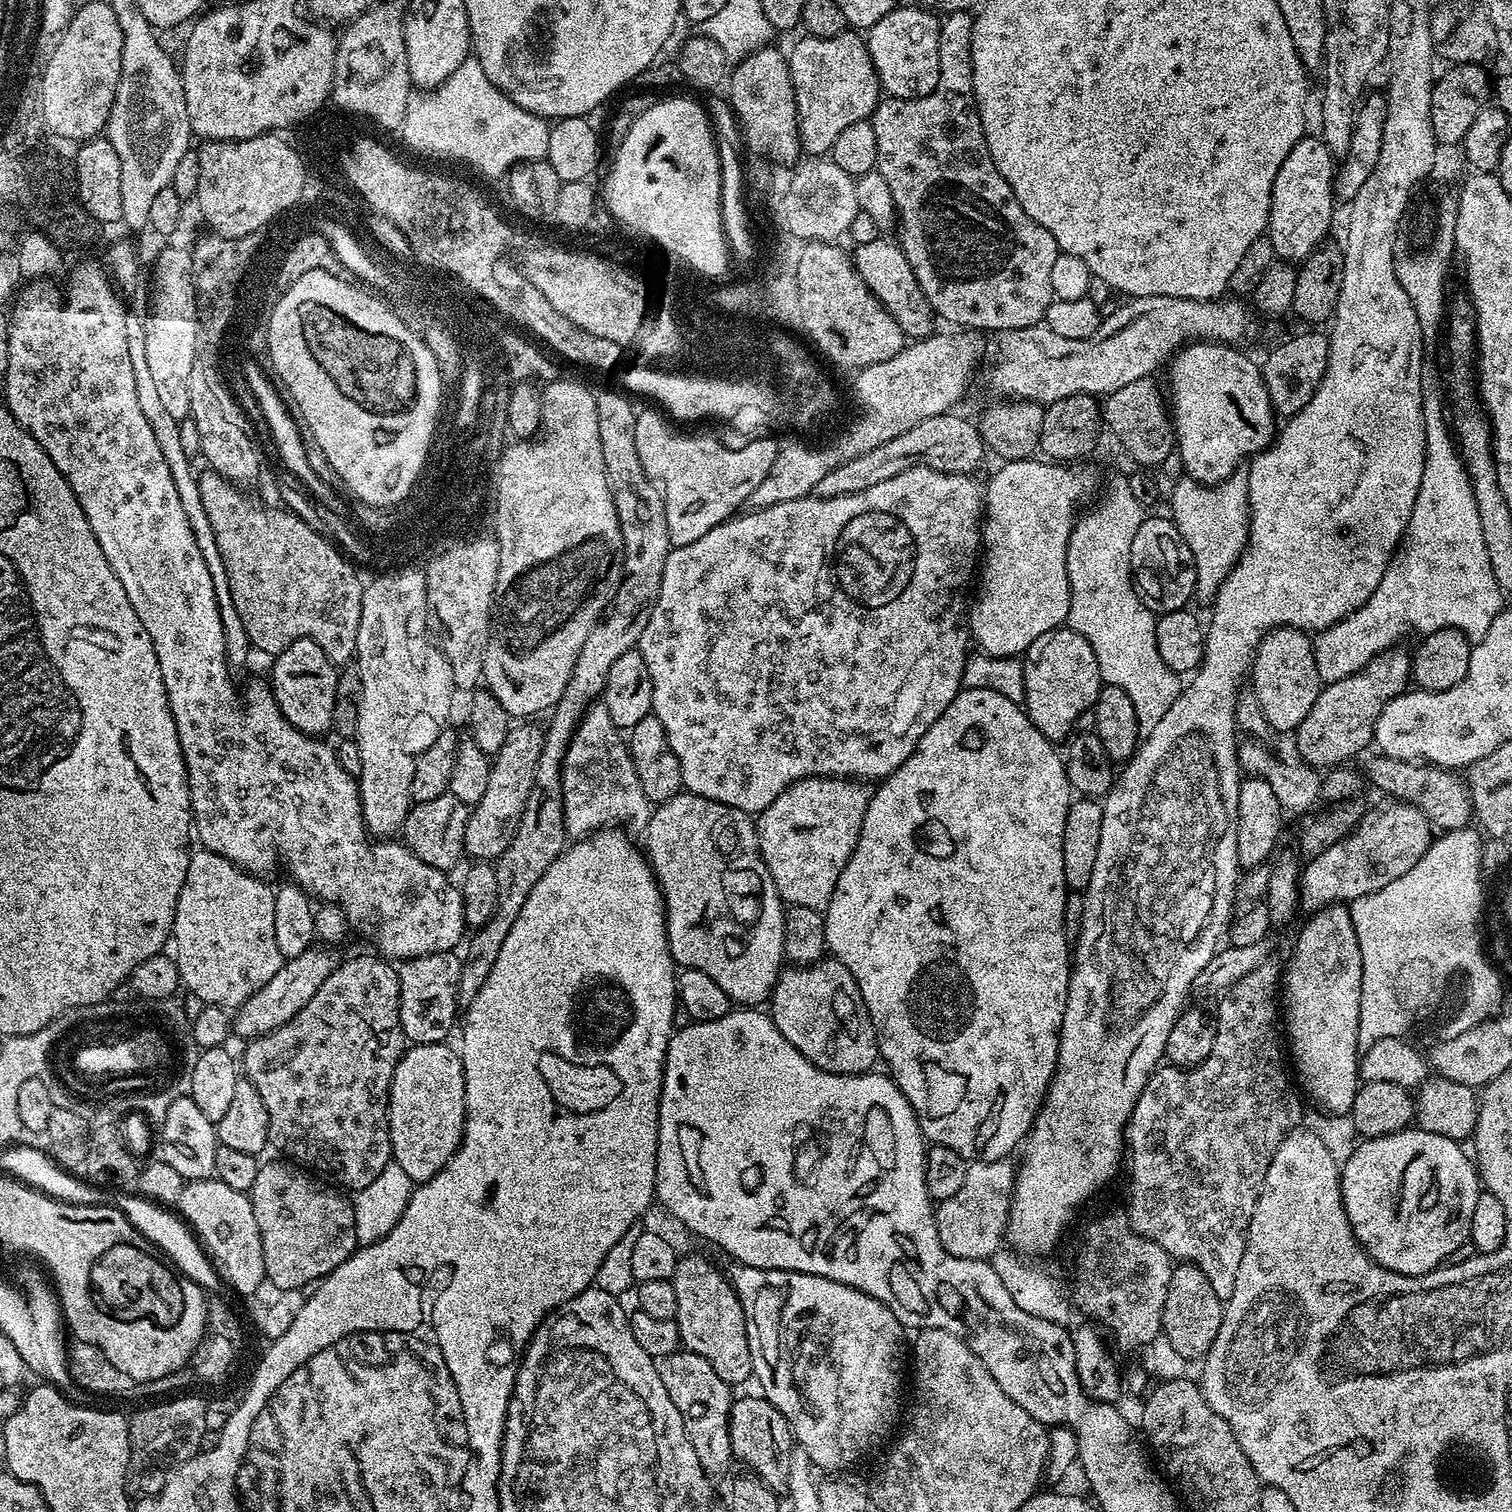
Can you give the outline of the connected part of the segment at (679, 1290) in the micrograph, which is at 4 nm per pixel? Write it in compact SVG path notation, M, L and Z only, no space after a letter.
M681 1255L671 1282L674 1286L674 1294L678 1298L678 1314L675 1321L681 1345L687 1351L702 1354L702 1358L706 1358L706 1362L714 1366L714 1371L718 1374L718 1378L722 1378L722 1382L739 1386L739 1384L746 1383L747 1380L751 1381L753 1379L752 1359L746 1338L746 1314L742 1310L742 1302L738 1302L738 1294L732 1288L727 1275L721 1269L719 1272L704 1256Z

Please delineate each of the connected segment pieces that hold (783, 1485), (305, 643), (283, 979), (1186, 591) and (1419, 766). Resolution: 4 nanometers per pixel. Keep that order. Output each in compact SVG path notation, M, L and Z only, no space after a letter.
M763 1395L744 1396L733 1399L728 1429L733 1457L745 1464L752 1476L762 1481L766 1487L777 1494L787 1493L790 1478L790 1462L794 1441L792 1431L784 1415L764 1399Z
M295 640L271 661L270 687L282 714L308 736L323 737L333 731L334 698L338 686L337 665L326 658L322 646L313 640Z
M311 946L302 954L287 959L283 966L274 974L261 990L256 991L241 1004L236 1010L237 1018L234 1018L233 1031L242 1040L256 1039L265 1036L266 1033L273 1032L278 1026L285 1025L286 1022L294 1018L306 1003L318 992L322 982L329 977L338 963L337 956L328 952L322 946Z
M1149 515L1142 522L1142 526L1138 526L1138 534L1134 534L1134 543L1130 545L1128 569L1132 572L1132 585L1138 594L1138 598L1153 614L1173 612L1185 607L1189 603L1188 599L1193 599L1196 591L1194 558L1190 554L1190 546L1186 546L1182 534L1178 534L1175 524L1172 523L1167 515Z
M1375 754L1362 767L1362 775L1369 785L1376 784L1376 788L1380 792L1385 792L1385 797L1395 798L1397 801L1413 804L1418 810L1422 810L1422 814L1426 814L1433 827L1444 832L1453 832L1459 828L1469 827L1473 823L1474 813L1472 810L1472 798L1466 787L1465 781L1460 780L1459 775L1453 774L1451 771L1445 770L1439 766L1431 766L1426 762L1412 762L1407 760L1395 760L1383 754Z

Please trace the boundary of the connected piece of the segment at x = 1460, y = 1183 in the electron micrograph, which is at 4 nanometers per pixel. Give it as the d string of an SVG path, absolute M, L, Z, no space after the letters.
M1418 1126L1378 1138L1361 1139L1359 1143L1349 1154L1348 1161L1343 1161L1340 1189L1352 1233L1364 1253L1386 1270L1407 1276L1421 1276L1451 1261L1455 1257L1452 1255L1469 1243L1470 1218L1474 1218L1474 1202L1478 1202L1482 1191L1469 1153L1467 1156L1457 1141L1442 1138L1442 1134L1430 1134Z

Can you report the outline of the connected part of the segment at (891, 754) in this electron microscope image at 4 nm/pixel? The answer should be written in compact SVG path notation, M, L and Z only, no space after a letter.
M911 468L902 470L902 474L894 474L894 478L886 478L886 482L878 482L878 486L870 486L870 490L858 490L858 494L846 494L838 498L821 500L815 494L809 494L791 500L778 502L778 506L766 506L755 510L737 514L714 526L714 530L706 530L698 542L690 542L690 546L673 548L666 558L666 570L662 570L662 590L658 590L658 602L654 602L654 614L650 614L650 622L646 622L646 630L642 630L642 638L638 651L642 658L646 658L646 670L650 670L652 683L652 712L666 726L666 738L670 742L670 750L674 750L674 758L682 766L682 782L687 791L702 798L710 798L714 802L722 802L726 806L734 806L738 810L749 814L759 814L782 794L794 782L805 780L811 776L839 776L841 778L855 778L861 782L879 782L889 776L918 746L922 734L930 730L930 726L954 702L954 698L962 690L964 683L964 663L970 655L970 629L966 613L970 608L970 595L968 596L968 583L973 583L974 573L978 568L978 553L982 548L982 492L976 489L971 475L959 476L949 472L939 472L929 468Z

